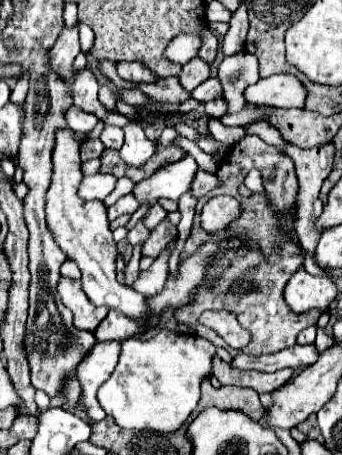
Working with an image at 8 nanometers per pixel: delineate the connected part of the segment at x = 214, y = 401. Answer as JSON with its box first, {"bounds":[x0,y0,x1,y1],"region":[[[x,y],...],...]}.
{"bounds":[195,379,265,419],"region":[[[203,379],[201,383],[201,401],[195,409],[195,413],[203,411],[205,407],[221,407],[221,409],[227,409],[227,407],[233,407],[233,409],[241,409],[243,413],[247,413],[251,419],[261,419],[265,415],[265,409],[263,405],[259,403],[259,393],[255,389],[245,389],[245,387],[219,387],[215,389],[207,379]]]}

